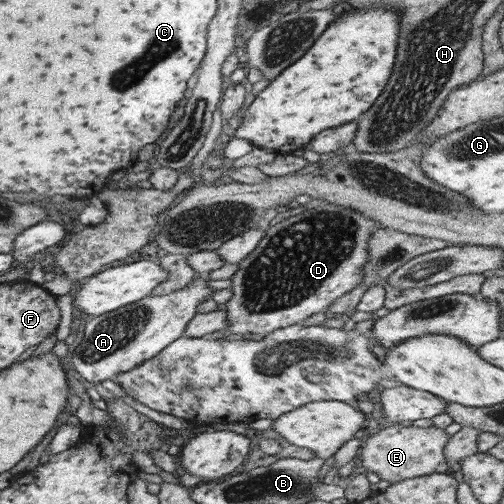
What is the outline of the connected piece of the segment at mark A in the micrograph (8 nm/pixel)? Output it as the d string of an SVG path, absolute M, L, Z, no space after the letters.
M195 278L189 286L171 291L171 294L151 294L136 303L125 304L117 310L91 317L83 326L83 337L70 356L69 364L81 378L91 384L114 381L121 372L133 370L182 336L187 323L196 314L197 305L211 299L214 290L207 286L207 281L207 278Z

